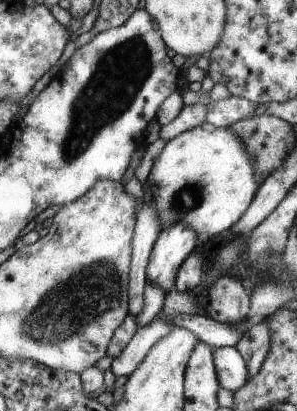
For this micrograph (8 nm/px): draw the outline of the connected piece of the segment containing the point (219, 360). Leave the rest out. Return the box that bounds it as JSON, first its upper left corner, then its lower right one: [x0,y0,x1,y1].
[214,346,250,392]

